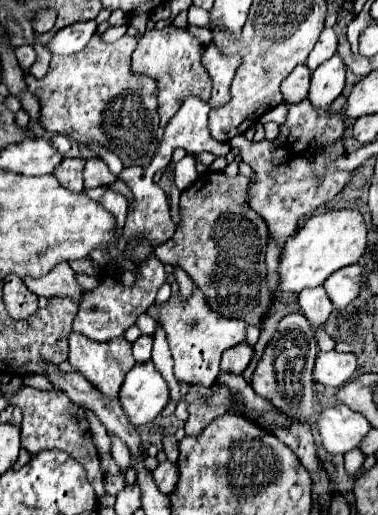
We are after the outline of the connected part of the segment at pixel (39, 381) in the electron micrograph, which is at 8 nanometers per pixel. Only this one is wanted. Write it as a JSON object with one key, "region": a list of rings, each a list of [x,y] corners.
{"region":[[[29,374],[29,376],[25,376],[23,378],[23,382],[27,386],[34,387],[39,390],[54,390],[59,393],[63,393],[62,391],[55,388],[48,380],[46,376],[39,374]]]}

